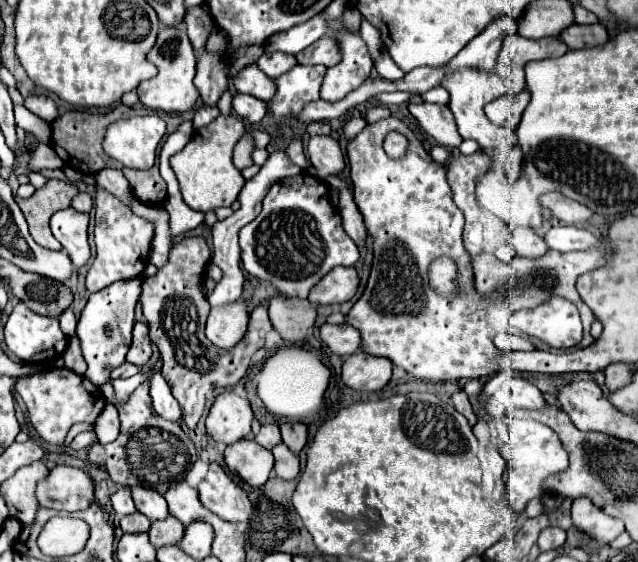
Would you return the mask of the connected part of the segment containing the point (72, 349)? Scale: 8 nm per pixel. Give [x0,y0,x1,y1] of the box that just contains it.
[63,339,87,375]

